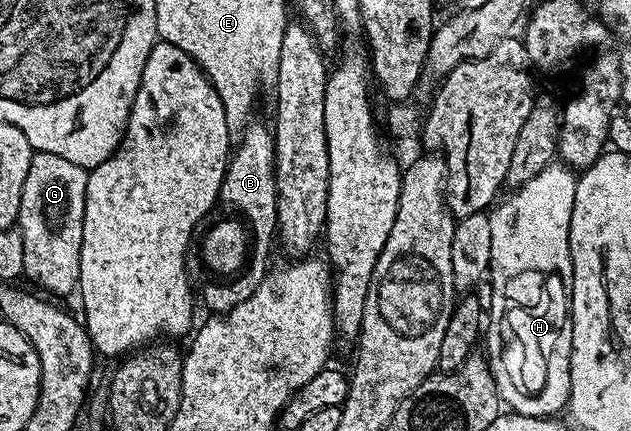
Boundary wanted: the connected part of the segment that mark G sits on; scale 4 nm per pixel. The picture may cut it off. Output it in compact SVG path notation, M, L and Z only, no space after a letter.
M32 152L29 175L25 175L25 191L21 191L21 211L17 222L17 228L24 238L26 247L23 277L36 281L41 288L48 289L51 293L74 294L79 284L79 256L83 242L87 175L88 170L77 167L77 163L69 163L69 159L61 159L61 155Z

